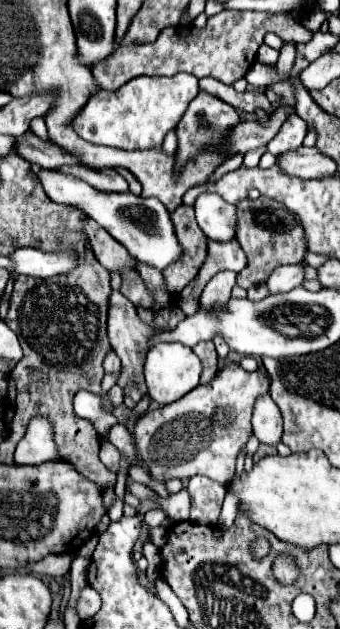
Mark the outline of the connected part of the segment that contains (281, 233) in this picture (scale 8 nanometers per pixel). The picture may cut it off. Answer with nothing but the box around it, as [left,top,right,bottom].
[236,199,306,289]

